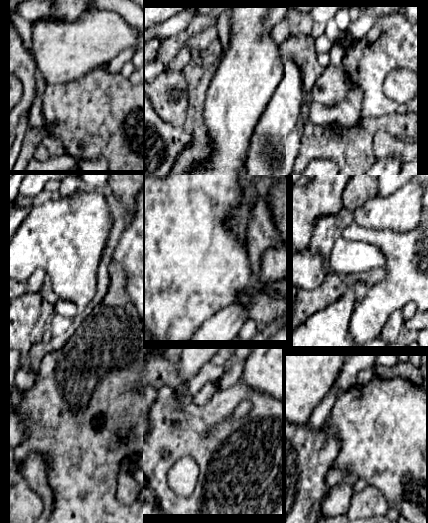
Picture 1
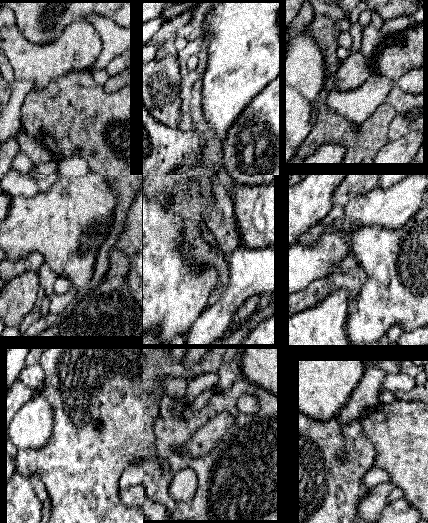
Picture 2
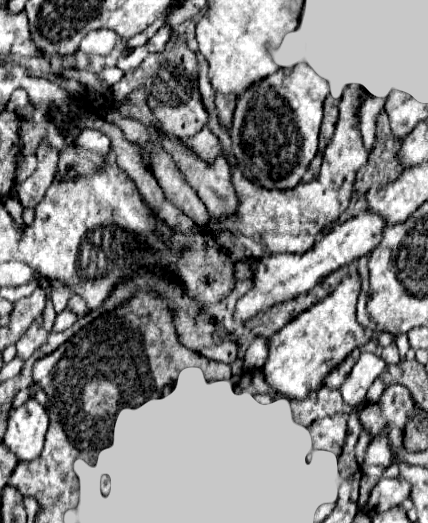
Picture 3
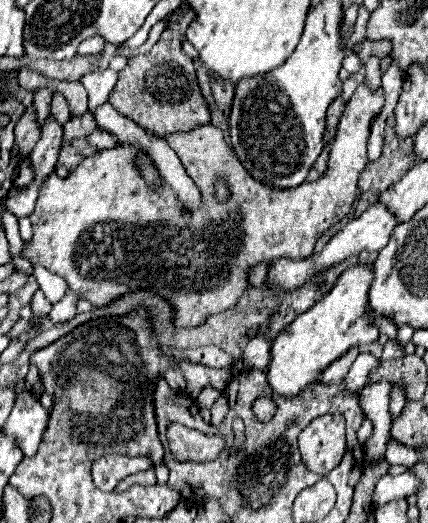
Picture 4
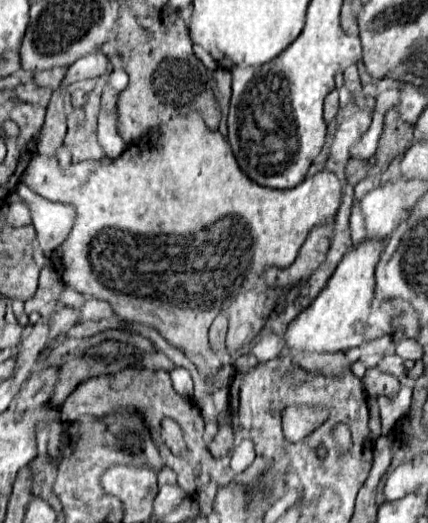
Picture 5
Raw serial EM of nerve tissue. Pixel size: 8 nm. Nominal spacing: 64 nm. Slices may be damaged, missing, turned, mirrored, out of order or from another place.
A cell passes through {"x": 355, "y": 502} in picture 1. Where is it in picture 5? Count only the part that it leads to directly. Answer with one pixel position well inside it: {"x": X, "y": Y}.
{"x": 421, "y": 471}

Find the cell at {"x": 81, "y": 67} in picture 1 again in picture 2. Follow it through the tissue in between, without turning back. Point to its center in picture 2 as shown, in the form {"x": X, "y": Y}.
{"x": 79, "y": 47}

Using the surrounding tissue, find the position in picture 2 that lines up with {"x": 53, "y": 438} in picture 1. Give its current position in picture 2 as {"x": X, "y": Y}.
{"x": 56, "y": 437}

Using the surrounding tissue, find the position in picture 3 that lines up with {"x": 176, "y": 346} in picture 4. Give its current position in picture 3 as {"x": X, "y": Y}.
{"x": 177, "y": 347}

